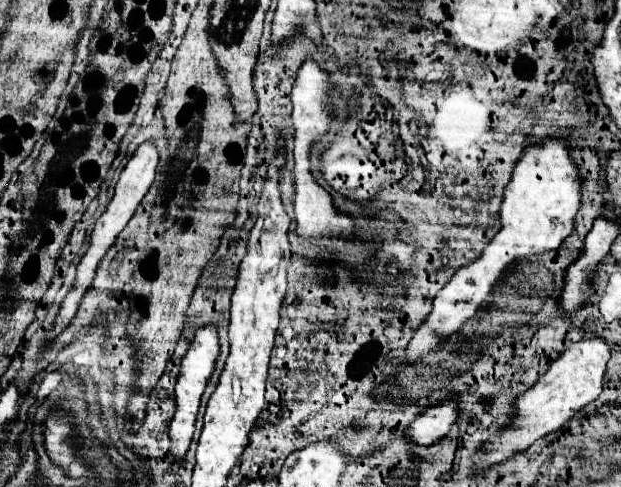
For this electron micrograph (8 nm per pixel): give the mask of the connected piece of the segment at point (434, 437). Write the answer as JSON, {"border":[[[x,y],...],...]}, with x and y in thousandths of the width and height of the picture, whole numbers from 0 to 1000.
{"border":[[[728,817],[728,821],[715,825],[712,834],[689,838],[683,850],[670,854],[667,867],[660,871],[657,887],[651,891],[651,903],[660,912],[673,912],[673,916],[702,912],[734,867],[734,858],[738,858],[734,830],[738,830],[738,821]]]}

